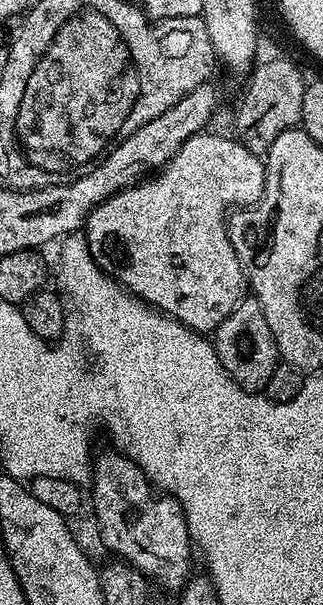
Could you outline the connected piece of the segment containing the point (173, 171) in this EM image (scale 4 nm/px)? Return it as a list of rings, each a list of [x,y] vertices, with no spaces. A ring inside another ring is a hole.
[[[208,134],[191,135],[170,162],[151,177],[145,177],[125,191],[97,203],[82,224],[86,242],[93,252],[99,253],[104,243],[111,239],[120,242],[125,263],[118,279],[125,291],[131,291],[148,306],[201,333],[215,332],[216,326],[246,295],[244,266],[228,240],[229,228],[224,227],[224,214],[235,203],[240,207],[258,203],[264,191],[263,158],[235,138]]]

